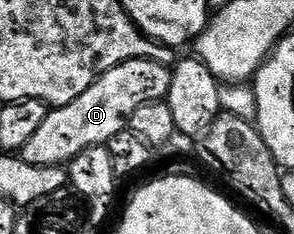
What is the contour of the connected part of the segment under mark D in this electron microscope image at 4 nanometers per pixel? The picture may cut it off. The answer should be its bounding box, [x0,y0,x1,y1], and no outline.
[22,60,171,166]

